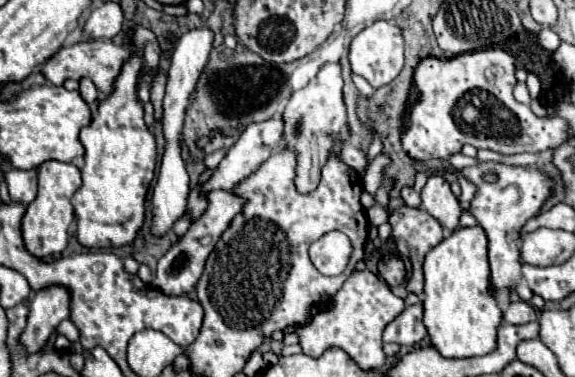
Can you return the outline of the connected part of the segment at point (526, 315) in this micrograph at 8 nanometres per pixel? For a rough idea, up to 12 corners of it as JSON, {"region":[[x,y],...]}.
{"region":[[511,302],[503,320],[525,324],[537,320],[537,312],[529,302]]}

